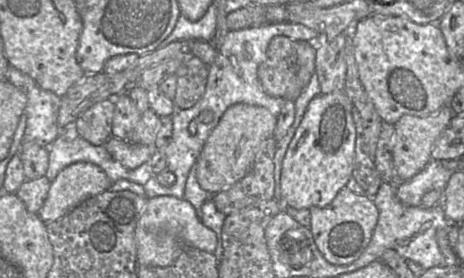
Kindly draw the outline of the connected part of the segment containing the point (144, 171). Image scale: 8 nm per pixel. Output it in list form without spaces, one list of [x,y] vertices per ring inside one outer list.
[[[74,125],[59,127],[59,136],[48,147],[49,163],[44,175],[53,182],[58,173],[65,167],[77,163],[88,162],[100,167],[111,183],[125,179],[144,186],[155,176],[148,162],[135,169],[128,169],[115,161],[106,150],[105,145],[93,146],[82,139]]]

